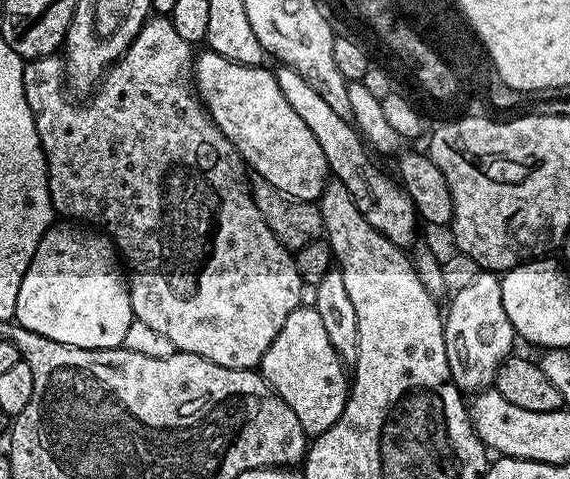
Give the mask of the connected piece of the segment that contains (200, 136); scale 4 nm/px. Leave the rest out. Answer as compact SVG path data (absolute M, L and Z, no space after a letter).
M151 17L136 33L132 45L120 59L102 76L102 82L93 92L92 98L83 107L77 107L66 100L66 64L57 54L45 55L42 59L31 59L23 66L24 97L28 97L30 108L36 121L36 133L42 142L42 151L46 154L46 172L48 173L48 193L55 212L63 220L77 221L89 225L107 235L118 248L118 254L125 270L128 272L130 284L130 300L135 319L144 321L156 333L164 333L168 341L179 351L196 353L216 365L224 365L228 369L248 371L261 364L264 353L268 353L268 345L276 341L280 329L284 329L284 321L288 316L303 306L301 293L304 284L294 264L294 257L268 229L264 217L260 217L260 209L256 209L254 199L250 195L248 168L239 155L238 150L224 137L224 133L212 121L194 86L195 48L180 33L176 33L176 25L168 17Z

